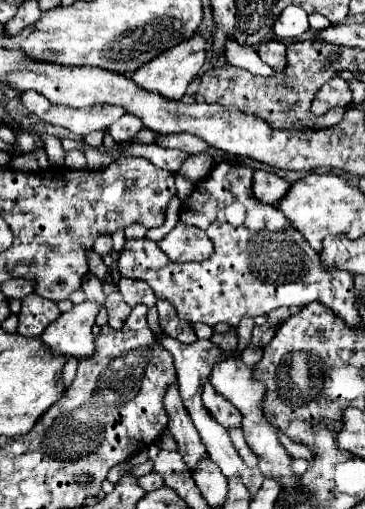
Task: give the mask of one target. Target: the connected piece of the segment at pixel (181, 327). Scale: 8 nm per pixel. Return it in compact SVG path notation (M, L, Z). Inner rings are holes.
M159 300L157 302L157 310L159 310L159 324L163 328L165 334L169 334L171 338L183 342L183 344L191 344L197 340L193 328L189 326L189 322L183 322L175 316L175 310L169 302L163 302Z

